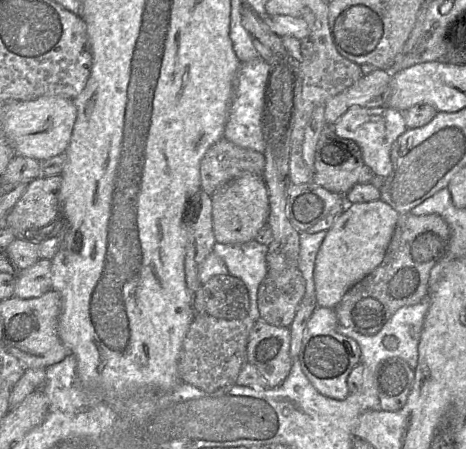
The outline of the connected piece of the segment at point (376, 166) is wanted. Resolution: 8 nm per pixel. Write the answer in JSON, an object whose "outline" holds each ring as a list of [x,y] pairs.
{"outline":[[[390,107],[349,108],[337,122],[333,124],[337,136],[354,141],[361,150],[362,158],[375,176],[387,178],[392,171],[390,151],[393,142],[403,134],[407,127],[403,112]]]}

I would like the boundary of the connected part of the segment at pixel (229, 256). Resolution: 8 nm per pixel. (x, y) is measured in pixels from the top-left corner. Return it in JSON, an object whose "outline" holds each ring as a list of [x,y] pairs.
{"outline":[[[251,240],[240,245],[216,242],[213,252],[225,263],[228,274],[239,278],[248,291],[249,315],[255,322],[259,320],[257,305],[258,289],[267,275],[266,254],[268,247]]]}

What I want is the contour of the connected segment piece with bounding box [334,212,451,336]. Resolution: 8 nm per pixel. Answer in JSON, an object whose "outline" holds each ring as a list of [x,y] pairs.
{"outline":[[[409,212],[399,215],[382,262],[352,286],[335,306],[339,325],[373,336],[397,310],[426,299],[431,270],[447,255],[450,239],[449,225],[437,214],[415,216]]]}

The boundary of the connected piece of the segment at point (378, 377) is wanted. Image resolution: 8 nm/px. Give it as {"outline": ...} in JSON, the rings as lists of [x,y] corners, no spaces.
{"outline":[[[391,357],[379,362],[373,379],[381,410],[399,411],[407,401],[414,378],[414,370],[401,358]]]}

